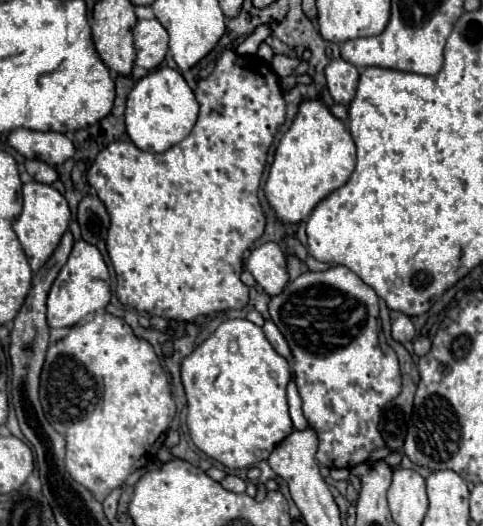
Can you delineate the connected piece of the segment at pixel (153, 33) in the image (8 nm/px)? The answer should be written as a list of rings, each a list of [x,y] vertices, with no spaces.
[[[157,19],[137,21],[133,29],[137,59],[135,65],[145,67],[147,71],[155,69],[167,55],[167,31]]]

